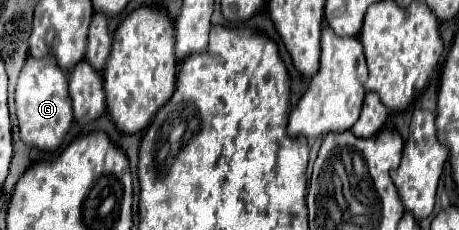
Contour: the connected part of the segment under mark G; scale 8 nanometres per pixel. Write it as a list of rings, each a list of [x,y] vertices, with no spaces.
[[[52,56],[36,60],[28,58],[16,84],[16,116],[20,122],[20,138],[24,144],[44,152],[56,152],[72,124],[72,106],[68,106],[68,76],[60,70]]]

